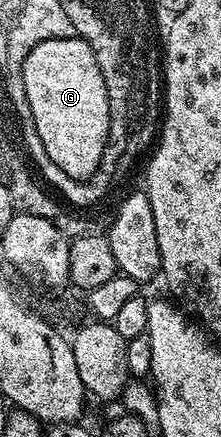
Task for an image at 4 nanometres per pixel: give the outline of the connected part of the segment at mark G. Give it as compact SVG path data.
M76 35L39 42L23 62L23 100L48 157L64 174L86 181L95 174L108 138L107 88L91 46Z

